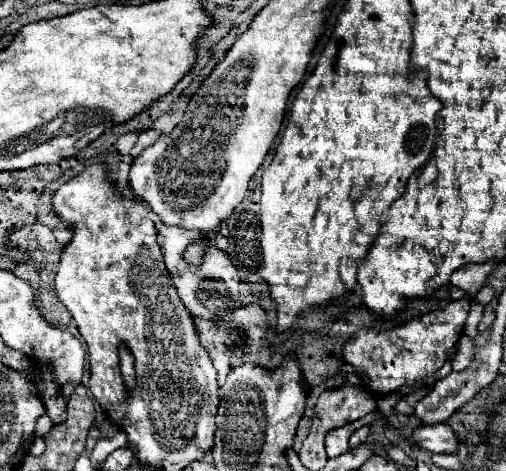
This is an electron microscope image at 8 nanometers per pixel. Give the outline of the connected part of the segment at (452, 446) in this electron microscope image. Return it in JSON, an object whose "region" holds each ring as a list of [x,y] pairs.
{"region":[[[446,423],[422,425],[414,431],[414,445],[432,453],[456,453],[460,447],[460,439],[456,431]]]}

